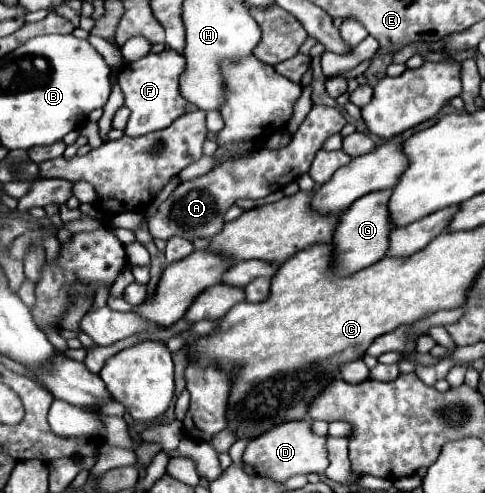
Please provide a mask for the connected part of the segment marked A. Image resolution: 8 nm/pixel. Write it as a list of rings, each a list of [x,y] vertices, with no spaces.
[[[313,106],[299,130],[291,136],[291,142],[283,148],[271,150],[271,148],[261,148],[251,152],[249,156],[243,158],[231,158],[221,162],[217,168],[211,172],[181,182],[175,192],[159,204],[157,212],[147,218],[147,226],[153,238],[171,238],[171,236],[181,236],[187,240],[195,238],[211,238],[215,236],[223,222],[223,214],[227,208],[237,200],[237,198],[265,198],[271,192],[283,190],[289,182],[297,180],[301,174],[305,174],[315,158],[315,154],[321,150],[323,142],[341,132],[341,128],[347,124],[345,116],[341,110],[331,108],[331,106]]]

